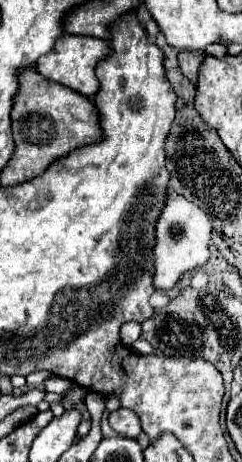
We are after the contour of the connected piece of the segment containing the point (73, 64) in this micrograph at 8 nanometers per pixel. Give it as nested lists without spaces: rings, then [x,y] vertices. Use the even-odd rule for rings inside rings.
[[[63,35],[61,39],[57,39],[55,43],[55,49],[47,55],[43,55],[39,61],[37,61],[37,71],[51,79],[51,81],[57,81],[85,97],[95,97],[97,95],[97,87],[99,87],[99,81],[95,77],[95,67],[101,59],[105,59],[107,55],[111,53],[111,47],[107,41],[103,39],[97,39],[97,37],[83,37],[83,35]]]

